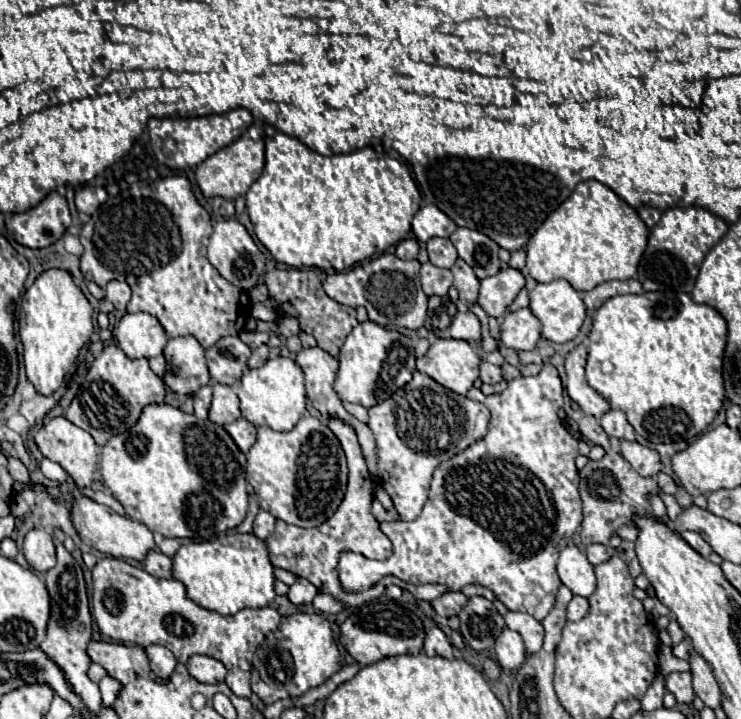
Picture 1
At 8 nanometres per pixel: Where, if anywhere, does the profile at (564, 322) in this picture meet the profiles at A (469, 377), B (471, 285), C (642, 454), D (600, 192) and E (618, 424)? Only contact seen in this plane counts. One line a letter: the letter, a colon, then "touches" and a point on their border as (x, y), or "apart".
A: apart
B: apart
C: apart
D: touches (559, 278)
E: apart

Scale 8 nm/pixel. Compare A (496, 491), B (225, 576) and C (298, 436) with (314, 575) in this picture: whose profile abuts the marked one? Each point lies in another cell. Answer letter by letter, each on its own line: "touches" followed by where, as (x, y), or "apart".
A: touches (378, 559)
B: touches (267, 553)
C: touches (344, 490)

